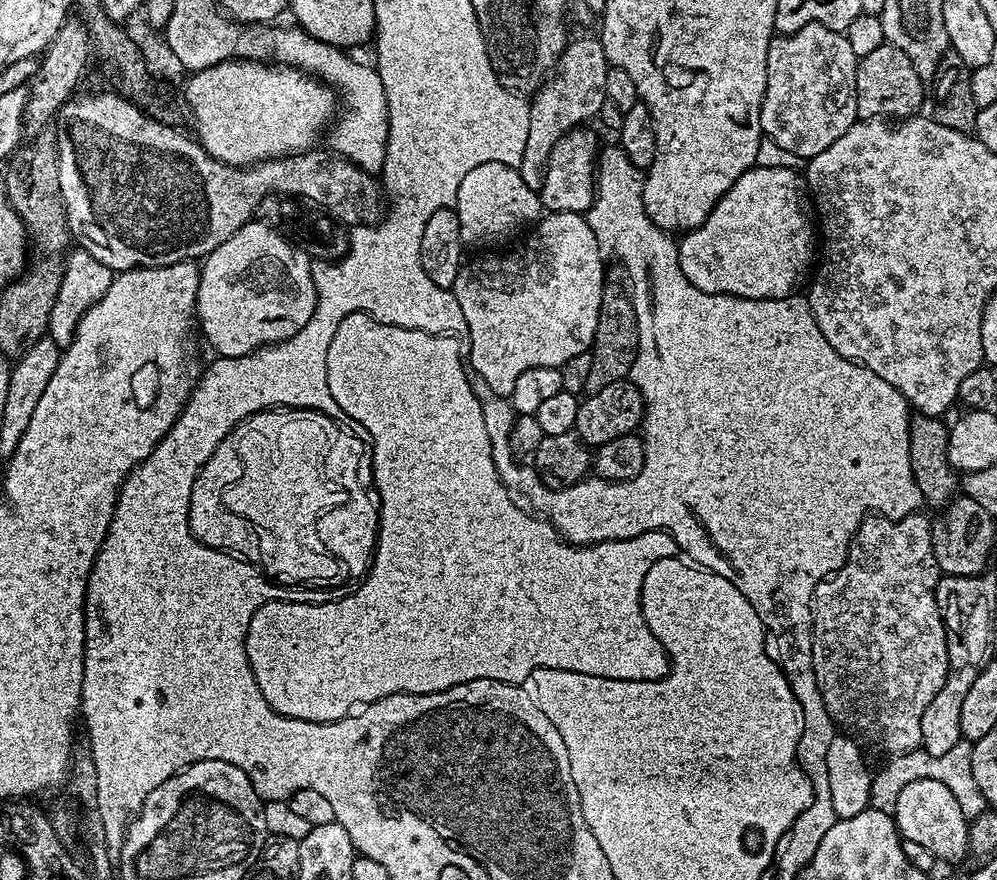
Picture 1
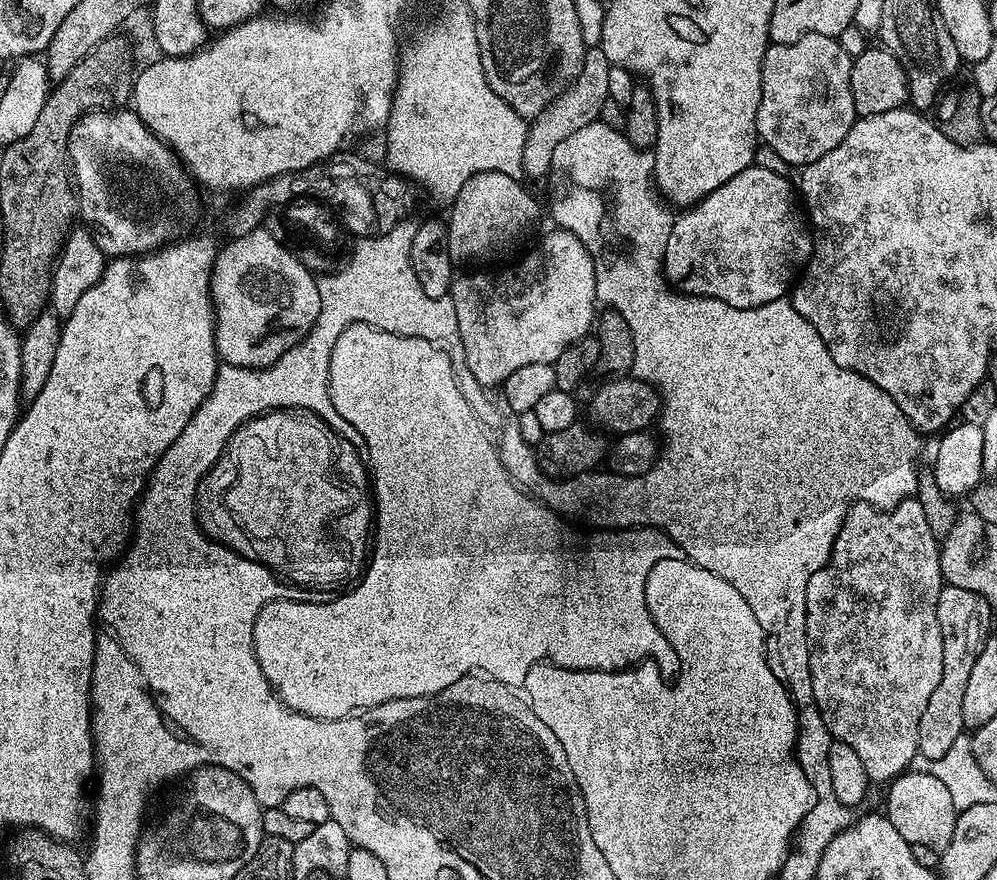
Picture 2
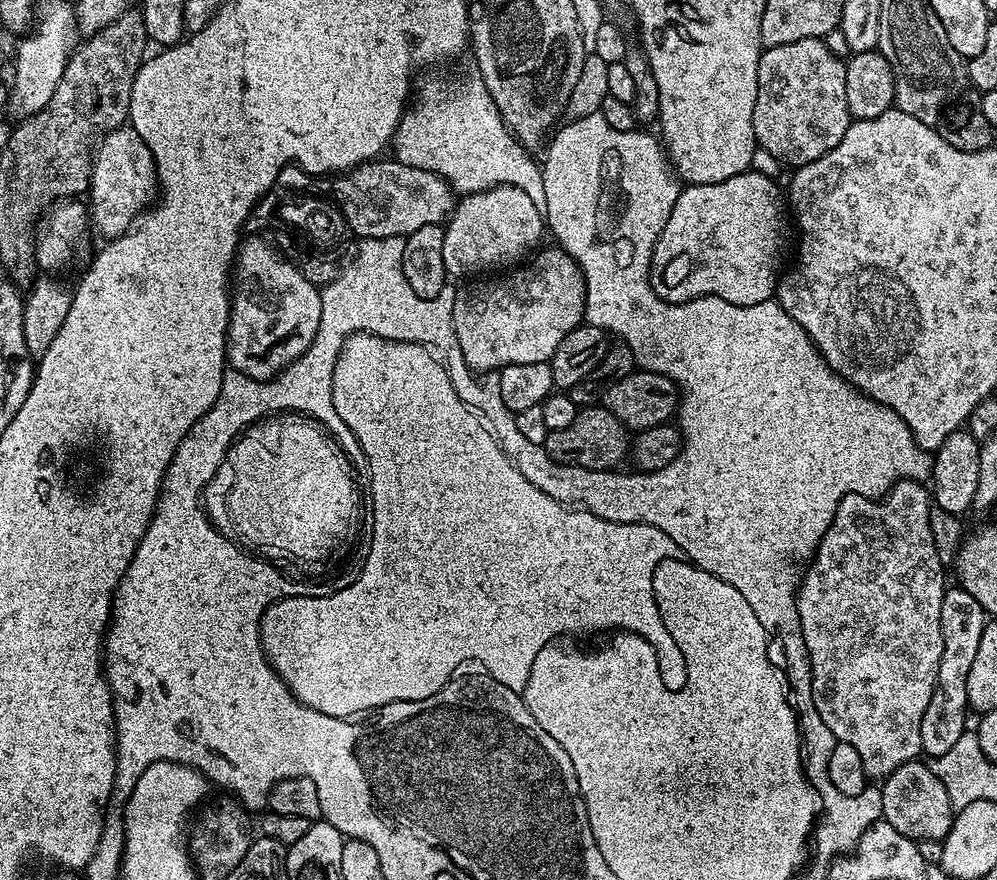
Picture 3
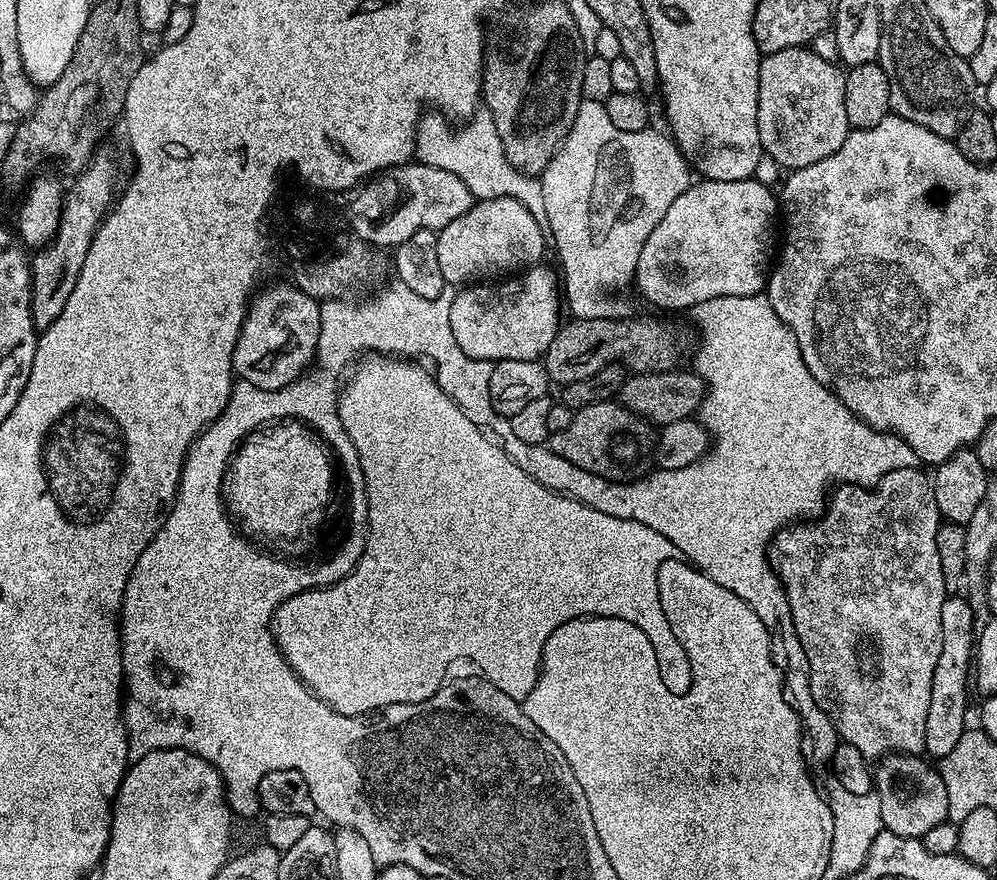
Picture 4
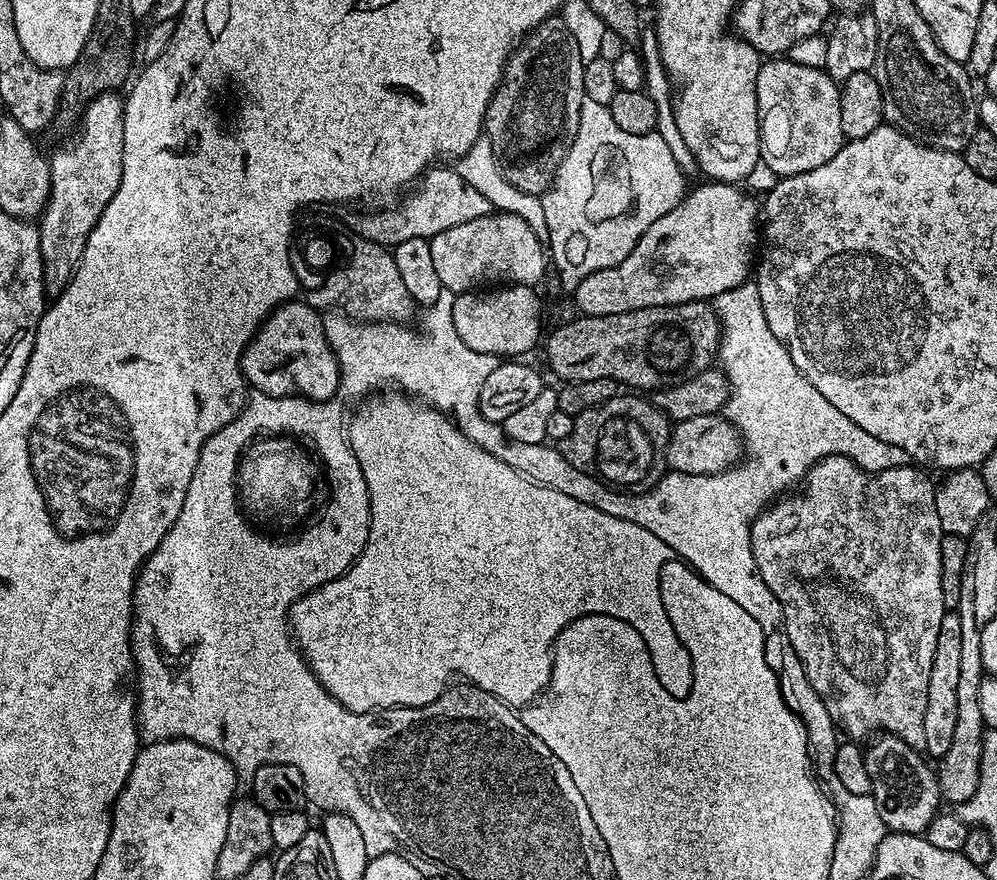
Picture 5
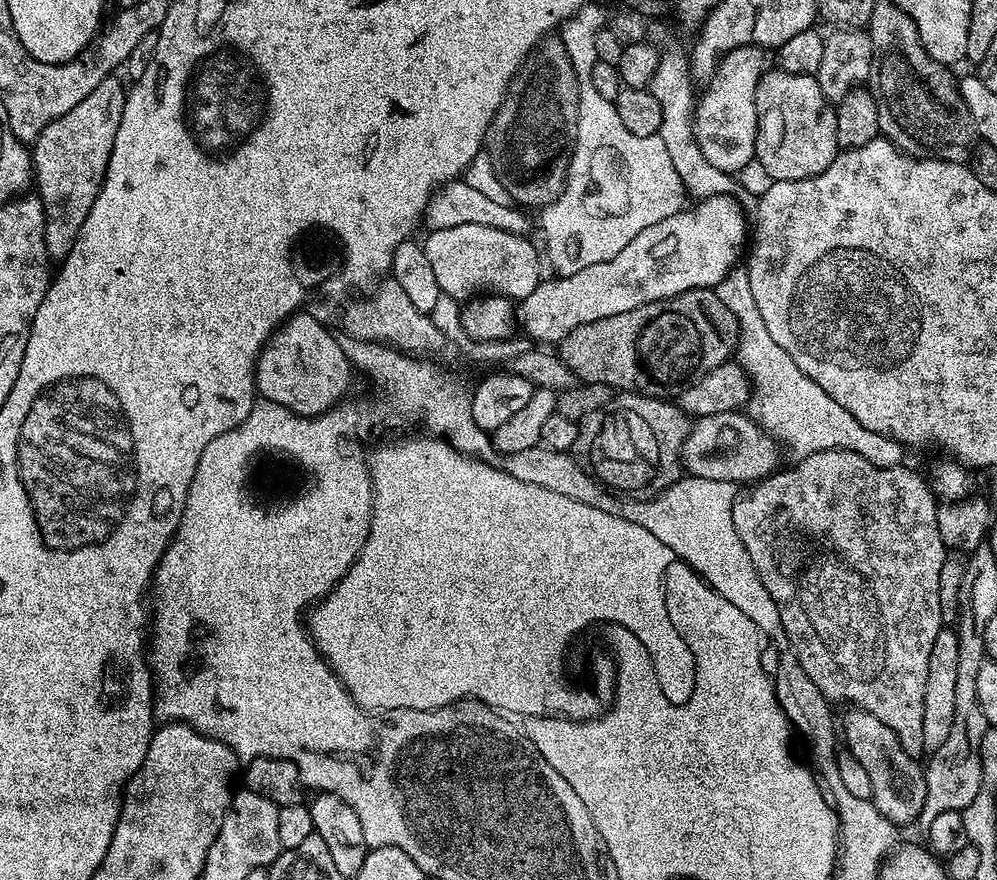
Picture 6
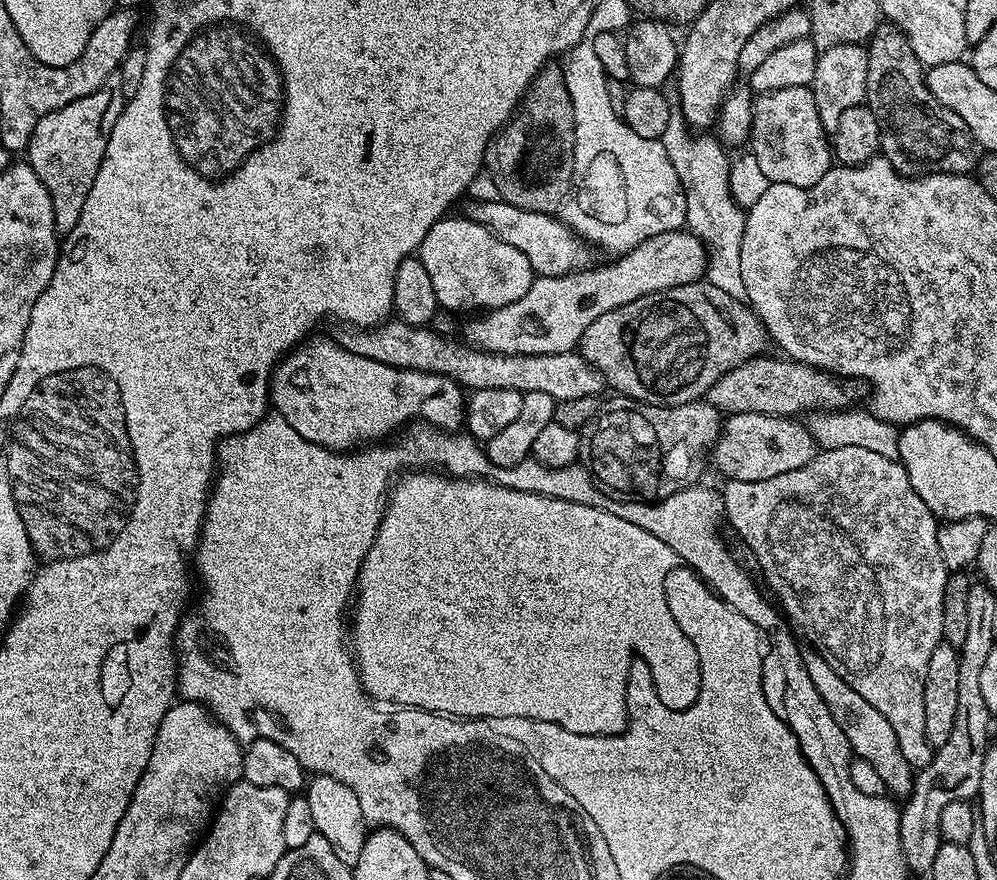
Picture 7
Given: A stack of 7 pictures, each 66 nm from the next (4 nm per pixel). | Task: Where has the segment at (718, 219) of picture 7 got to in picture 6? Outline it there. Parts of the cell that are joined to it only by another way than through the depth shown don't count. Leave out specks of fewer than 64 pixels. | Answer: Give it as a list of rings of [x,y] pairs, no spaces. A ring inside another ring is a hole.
[[[670,42],[661,47],[658,69],[651,78],[649,91],[654,98],[661,103],[662,126],[659,127],[657,135],[665,143],[669,157],[673,161],[674,170],[681,178],[685,193],[694,200],[701,200],[706,197],[731,195],[734,188],[734,180],[731,173],[719,170],[711,166],[702,154],[698,146],[696,135],[693,133],[692,118],[695,113],[696,90],[693,90],[694,80],[691,75],[691,68],[688,64],[687,49],[678,43]]]

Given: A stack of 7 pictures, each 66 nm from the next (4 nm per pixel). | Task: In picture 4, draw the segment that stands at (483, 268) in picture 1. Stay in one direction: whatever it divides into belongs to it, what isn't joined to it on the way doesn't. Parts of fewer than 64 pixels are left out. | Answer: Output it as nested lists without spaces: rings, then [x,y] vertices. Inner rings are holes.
[[[533,266],[523,269],[511,278],[499,282],[477,282],[459,289],[450,306],[452,321],[450,330],[464,348],[465,354],[475,360],[540,360],[544,352],[554,342],[556,331],[562,326],[562,284],[557,273],[545,266]]]

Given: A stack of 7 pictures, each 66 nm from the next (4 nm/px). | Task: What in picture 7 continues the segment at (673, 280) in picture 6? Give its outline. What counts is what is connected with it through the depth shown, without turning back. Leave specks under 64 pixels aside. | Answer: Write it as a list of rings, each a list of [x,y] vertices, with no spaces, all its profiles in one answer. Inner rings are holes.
[[[669,230],[646,238],[646,242],[629,248],[613,260],[616,260],[613,264],[604,264],[601,268],[590,266],[578,272],[569,272],[565,276],[536,276],[530,290],[526,290],[526,294],[518,298],[518,302],[485,311],[473,319],[477,319],[473,324],[466,325],[464,336],[468,340],[465,341],[471,347],[498,356],[533,356],[573,351],[579,345],[586,326],[590,326],[594,318],[602,318],[602,314],[610,314],[610,310],[618,310],[618,306],[626,306],[626,302],[634,302],[634,298],[642,298],[646,294],[661,292],[674,286],[693,284],[701,279],[705,275],[707,252],[703,241],[690,231]]]

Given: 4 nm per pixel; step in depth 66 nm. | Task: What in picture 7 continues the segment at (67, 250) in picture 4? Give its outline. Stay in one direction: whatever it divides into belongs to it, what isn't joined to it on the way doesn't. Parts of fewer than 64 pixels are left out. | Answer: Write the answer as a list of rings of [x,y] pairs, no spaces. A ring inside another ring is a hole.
[[[113,78],[94,90],[94,94],[86,94],[86,98],[62,106],[62,110],[46,114],[46,118],[34,126],[28,139],[26,162],[50,194],[57,233],[67,234],[78,223],[86,194],[90,194],[90,186],[94,186],[94,178],[98,178],[98,166],[102,166],[106,142],[110,142],[110,130],[114,130],[114,122],[118,122],[125,103],[120,81]]]

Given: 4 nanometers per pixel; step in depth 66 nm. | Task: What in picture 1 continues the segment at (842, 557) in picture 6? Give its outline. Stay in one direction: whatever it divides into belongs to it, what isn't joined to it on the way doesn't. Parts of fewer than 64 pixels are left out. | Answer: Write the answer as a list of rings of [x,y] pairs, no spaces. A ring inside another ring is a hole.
[[[920,515],[900,520],[865,516],[850,542],[844,565],[827,580],[820,580],[812,595],[812,669],[822,702],[845,733],[869,740],[889,754],[920,748],[922,714],[934,694],[942,690],[948,673],[946,630],[936,601],[936,583],[942,573],[934,558],[929,517]]]

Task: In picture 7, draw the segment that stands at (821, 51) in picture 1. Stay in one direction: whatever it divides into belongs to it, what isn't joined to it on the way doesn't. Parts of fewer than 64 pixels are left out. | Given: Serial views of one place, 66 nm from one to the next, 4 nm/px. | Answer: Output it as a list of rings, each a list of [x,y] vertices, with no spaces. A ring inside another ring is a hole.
[[[786,86],[773,92],[762,92],[755,97],[752,105],[752,131],[750,133],[750,155],[758,158],[762,174],[766,174],[769,184],[789,184],[809,188],[833,167],[834,157],[826,129],[818,118],[818,108],[814,106],[811,87]]]

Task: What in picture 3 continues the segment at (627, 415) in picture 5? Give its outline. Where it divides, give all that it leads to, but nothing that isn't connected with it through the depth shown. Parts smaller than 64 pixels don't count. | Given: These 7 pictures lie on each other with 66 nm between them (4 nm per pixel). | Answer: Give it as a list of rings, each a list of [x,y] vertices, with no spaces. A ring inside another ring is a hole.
[[[584,406],[579,409],[570,422],[562,430],[549,432],[543,442],[546,454],[559,464],[578,466],[595,472],[610,472],[621,467],[620,464],[630,456],[630,430],[610,410],[602,406]]]

